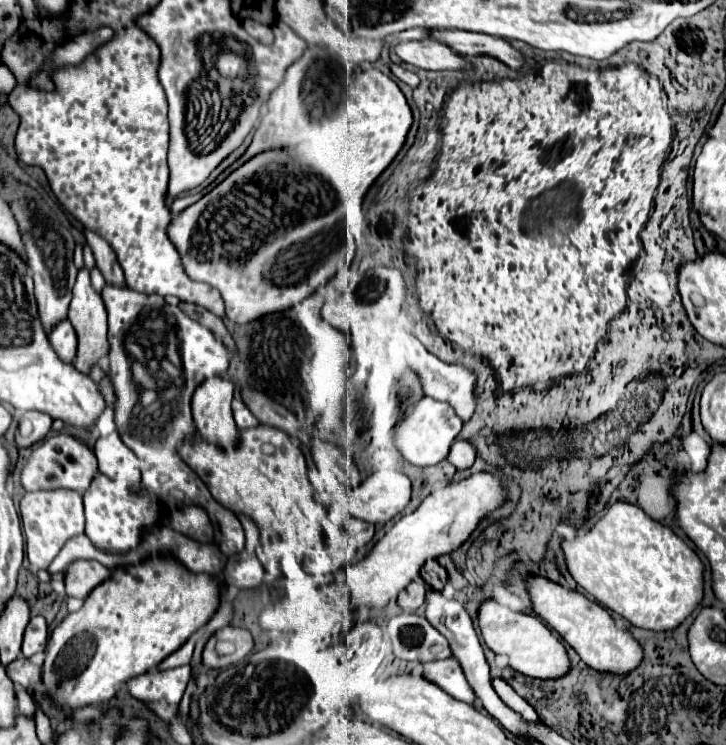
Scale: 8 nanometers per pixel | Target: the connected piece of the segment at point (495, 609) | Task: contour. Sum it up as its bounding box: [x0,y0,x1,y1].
[477,599,571,679]

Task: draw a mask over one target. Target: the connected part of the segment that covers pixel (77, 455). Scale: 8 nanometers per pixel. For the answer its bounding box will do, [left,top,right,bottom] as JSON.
[21,433,97,493]

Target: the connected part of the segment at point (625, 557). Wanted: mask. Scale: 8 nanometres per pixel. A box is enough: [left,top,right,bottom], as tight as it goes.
[561,501,703,631]

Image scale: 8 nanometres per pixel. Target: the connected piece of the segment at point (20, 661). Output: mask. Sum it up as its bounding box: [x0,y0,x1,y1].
[5,657,41,687]

